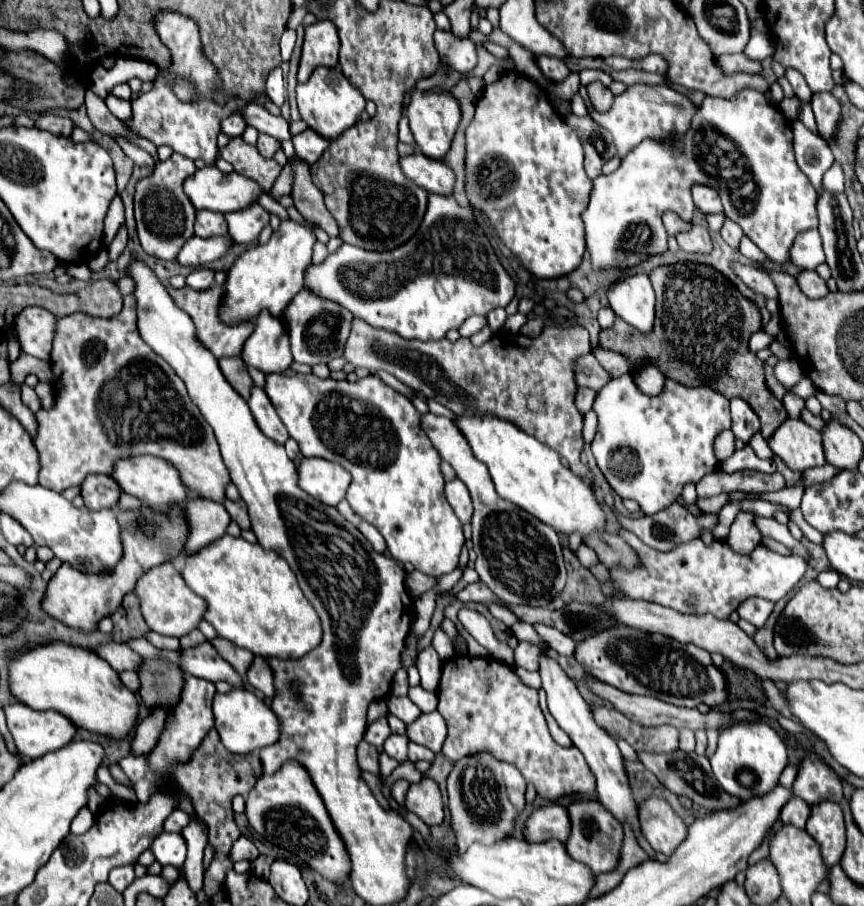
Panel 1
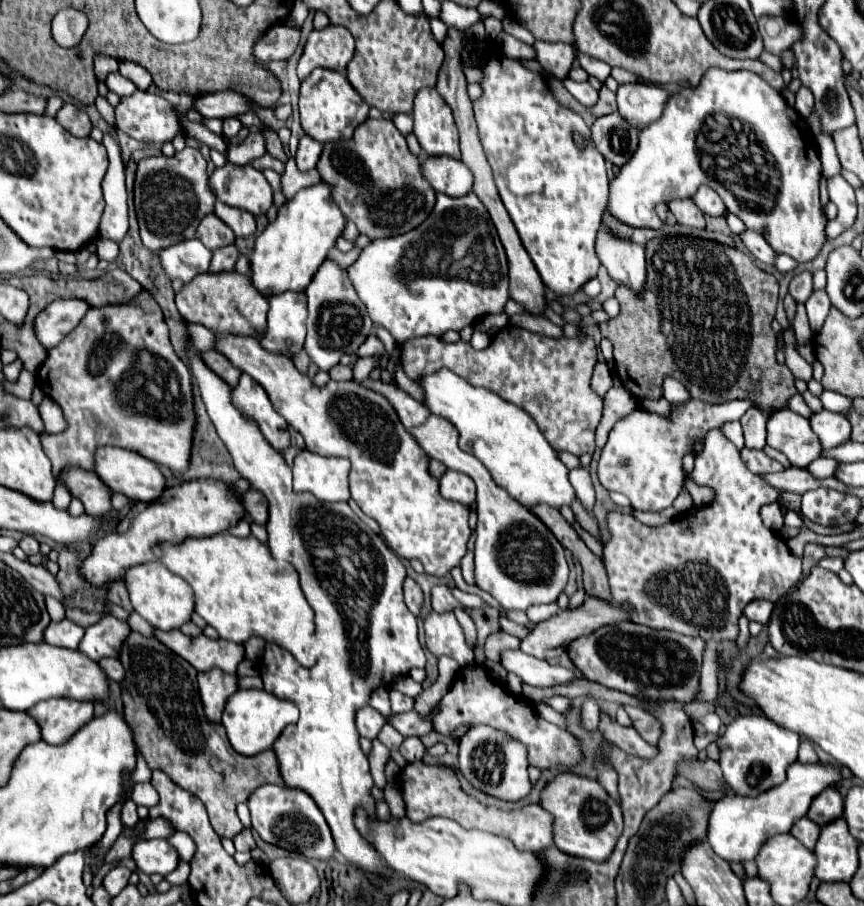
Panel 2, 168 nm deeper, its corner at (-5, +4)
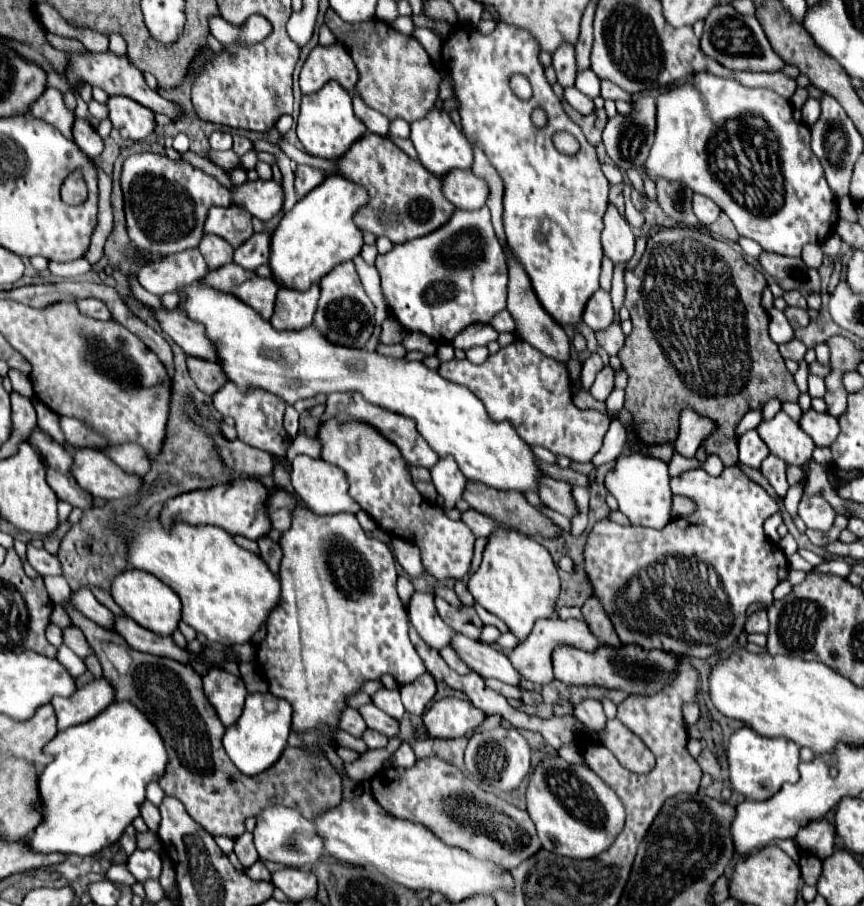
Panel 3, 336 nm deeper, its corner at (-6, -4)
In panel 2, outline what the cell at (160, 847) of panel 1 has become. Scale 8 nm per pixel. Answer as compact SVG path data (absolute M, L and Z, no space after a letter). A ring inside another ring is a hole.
M140 840L134 844L132 860L138 870L150 874L170 874L178 866L178 854L166 840Z

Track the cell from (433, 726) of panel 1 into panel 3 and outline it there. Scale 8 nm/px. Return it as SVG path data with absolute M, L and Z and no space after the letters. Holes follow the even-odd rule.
M375 704L361 706L359 712L361 712L361 716L365 718L365 722L367 722L369 728L373 728L373 730L389 736L389 738L397 736L397 732L399 732L399 720L387 716L387 714L385 714L383 710L379 710Z

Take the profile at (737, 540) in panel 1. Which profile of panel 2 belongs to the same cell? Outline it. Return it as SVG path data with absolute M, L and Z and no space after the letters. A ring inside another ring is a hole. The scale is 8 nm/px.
M774 502L774 504L766 504L762 510L760 510L760 514L762 514L762 522L764 522L764 526L766 528L770 528L770 530L778 530L780 526L782 526L782 510L780 510L780 504L778 502Z

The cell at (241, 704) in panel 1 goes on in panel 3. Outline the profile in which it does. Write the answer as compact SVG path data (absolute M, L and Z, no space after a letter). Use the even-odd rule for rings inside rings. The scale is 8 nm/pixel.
M269 692L267 694L249 694L245 700L245 708L241 718L225 730L223 736L223 746L231 762L249 776L261 774L267 770L283 752L289 732L291 732L291 716L293 716L293 706L283 700L275 698Z

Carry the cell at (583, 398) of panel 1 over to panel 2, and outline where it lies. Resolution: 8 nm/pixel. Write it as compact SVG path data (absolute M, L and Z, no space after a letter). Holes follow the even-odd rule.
M598 362L594 366L594 376L592 376L592 388L596 394L604 396L610 388L612 388L612 376L610 376L610 370L604 362Z

